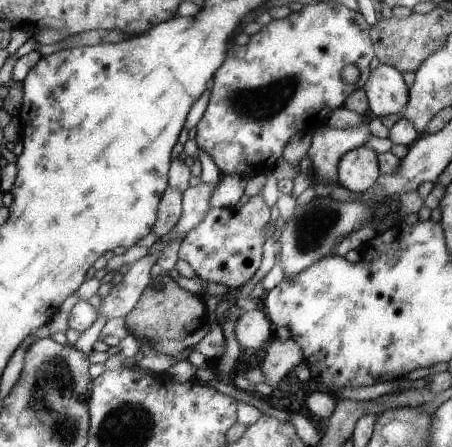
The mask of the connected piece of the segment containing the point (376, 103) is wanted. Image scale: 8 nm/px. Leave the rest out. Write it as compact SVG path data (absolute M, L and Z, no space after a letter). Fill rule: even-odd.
M380 64L373 70L363 89L369 100L369 109L376 117L400 115L400 110L409 101L402 72L390 65Z

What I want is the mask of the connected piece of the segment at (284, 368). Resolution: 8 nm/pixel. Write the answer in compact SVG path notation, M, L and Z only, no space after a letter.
M276 336L272 338L264 350L266 355L262 362L261 371L265 376L265 383L275 390L278 382L302 362L303 352L292 337L289 340L279 340Z

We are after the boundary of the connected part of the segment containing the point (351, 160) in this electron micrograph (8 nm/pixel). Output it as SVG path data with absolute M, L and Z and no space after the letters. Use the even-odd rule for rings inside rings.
M367 144L348 151L338 166L338 184L352 192L368 192L382 176L378 152Z

